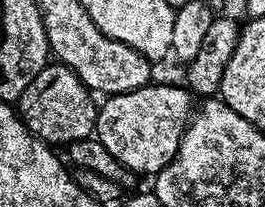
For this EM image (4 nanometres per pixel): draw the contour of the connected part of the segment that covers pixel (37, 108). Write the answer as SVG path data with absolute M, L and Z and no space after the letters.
M48 62L41 74L25 86L17 101L17 111L23 125L39 140L52 146L66 146L78 140L92 139L97 100L91 89L83 85L81 78L69 70L69 66Z

